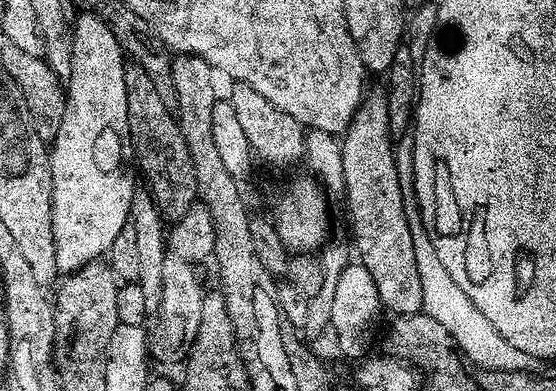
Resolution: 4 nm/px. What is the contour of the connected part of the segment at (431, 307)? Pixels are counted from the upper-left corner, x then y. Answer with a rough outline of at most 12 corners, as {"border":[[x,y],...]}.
{"border":[[414,139],[395,142],[422,312],[477,369],[535,370],[438,260],[414,187]]}

